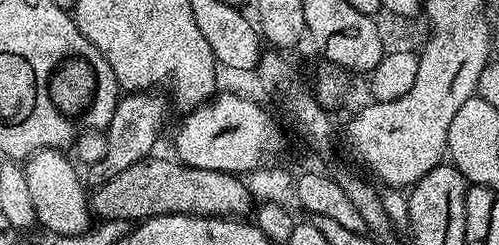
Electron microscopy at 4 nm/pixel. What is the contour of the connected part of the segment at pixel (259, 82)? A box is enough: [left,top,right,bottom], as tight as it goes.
[215,50,335,159]

